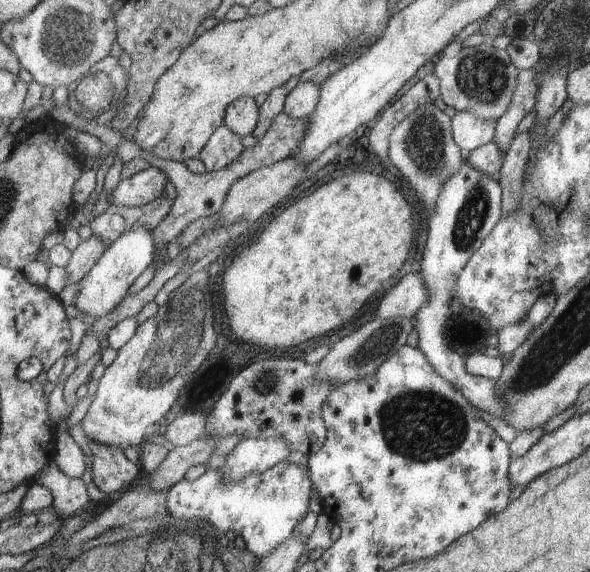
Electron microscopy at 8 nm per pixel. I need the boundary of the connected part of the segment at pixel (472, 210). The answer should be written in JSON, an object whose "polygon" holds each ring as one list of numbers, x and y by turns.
{"polygon":[[464,156,458,173,450,175,448,181,444,181,438,203,436,203,436,211,427,225,428,237,426,237,426,247,422,255,420,275,428,289,428,301,414,315,415,329,419,337,417,348,427,355,436,373,439,373,440,377,444,377,446,381,450,381,468,401,472,402,472,405,495,417,502,417,506,409,506,401,502,399,504,393,500,393,500,389,496,387,496,379,485,378,483,375,472,377,466,371,462,356,448,349,444,341,444,327,452,315,448,303,450,299,454,299,458,276,466,267,467,261,482,247,483,241,499,223,499,219,503,216,502,203,503,186,500,182,474,169]]}

